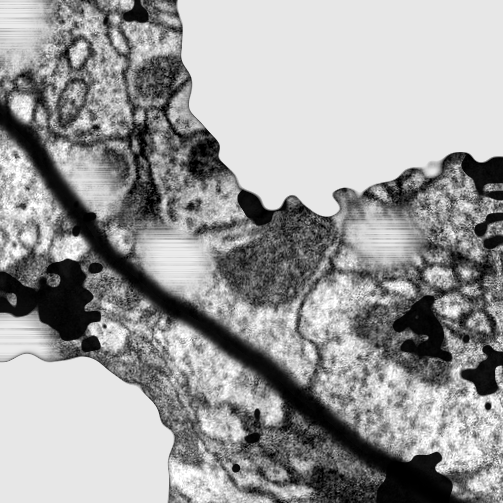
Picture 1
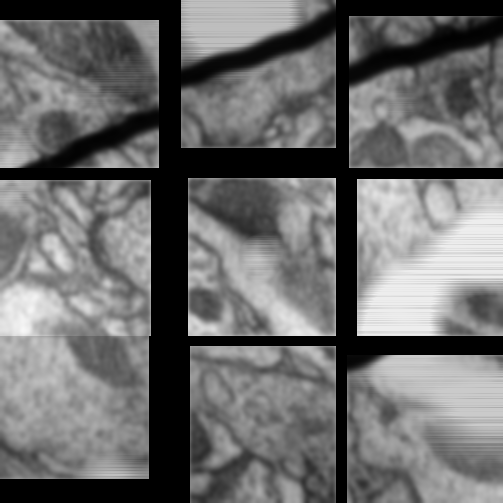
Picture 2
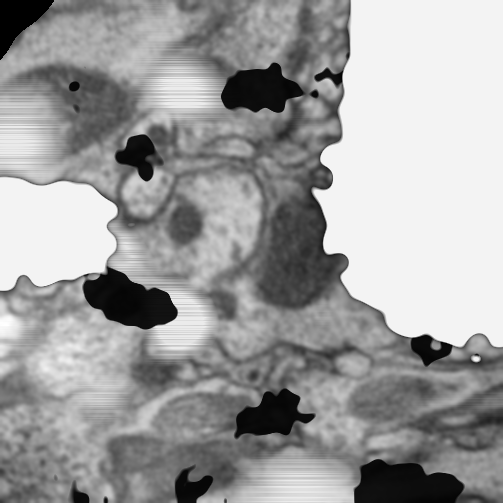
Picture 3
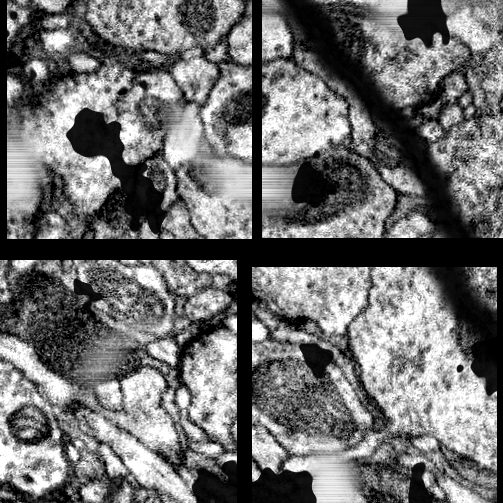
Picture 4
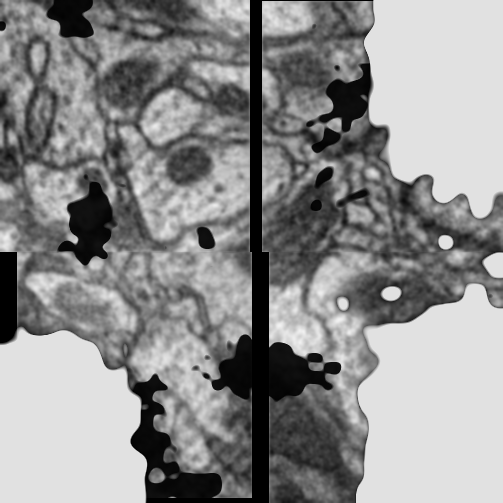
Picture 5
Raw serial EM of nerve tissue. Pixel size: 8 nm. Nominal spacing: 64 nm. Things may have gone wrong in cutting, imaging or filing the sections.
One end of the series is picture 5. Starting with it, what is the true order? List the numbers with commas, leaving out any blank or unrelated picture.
5, 1, 2, 3, 4

